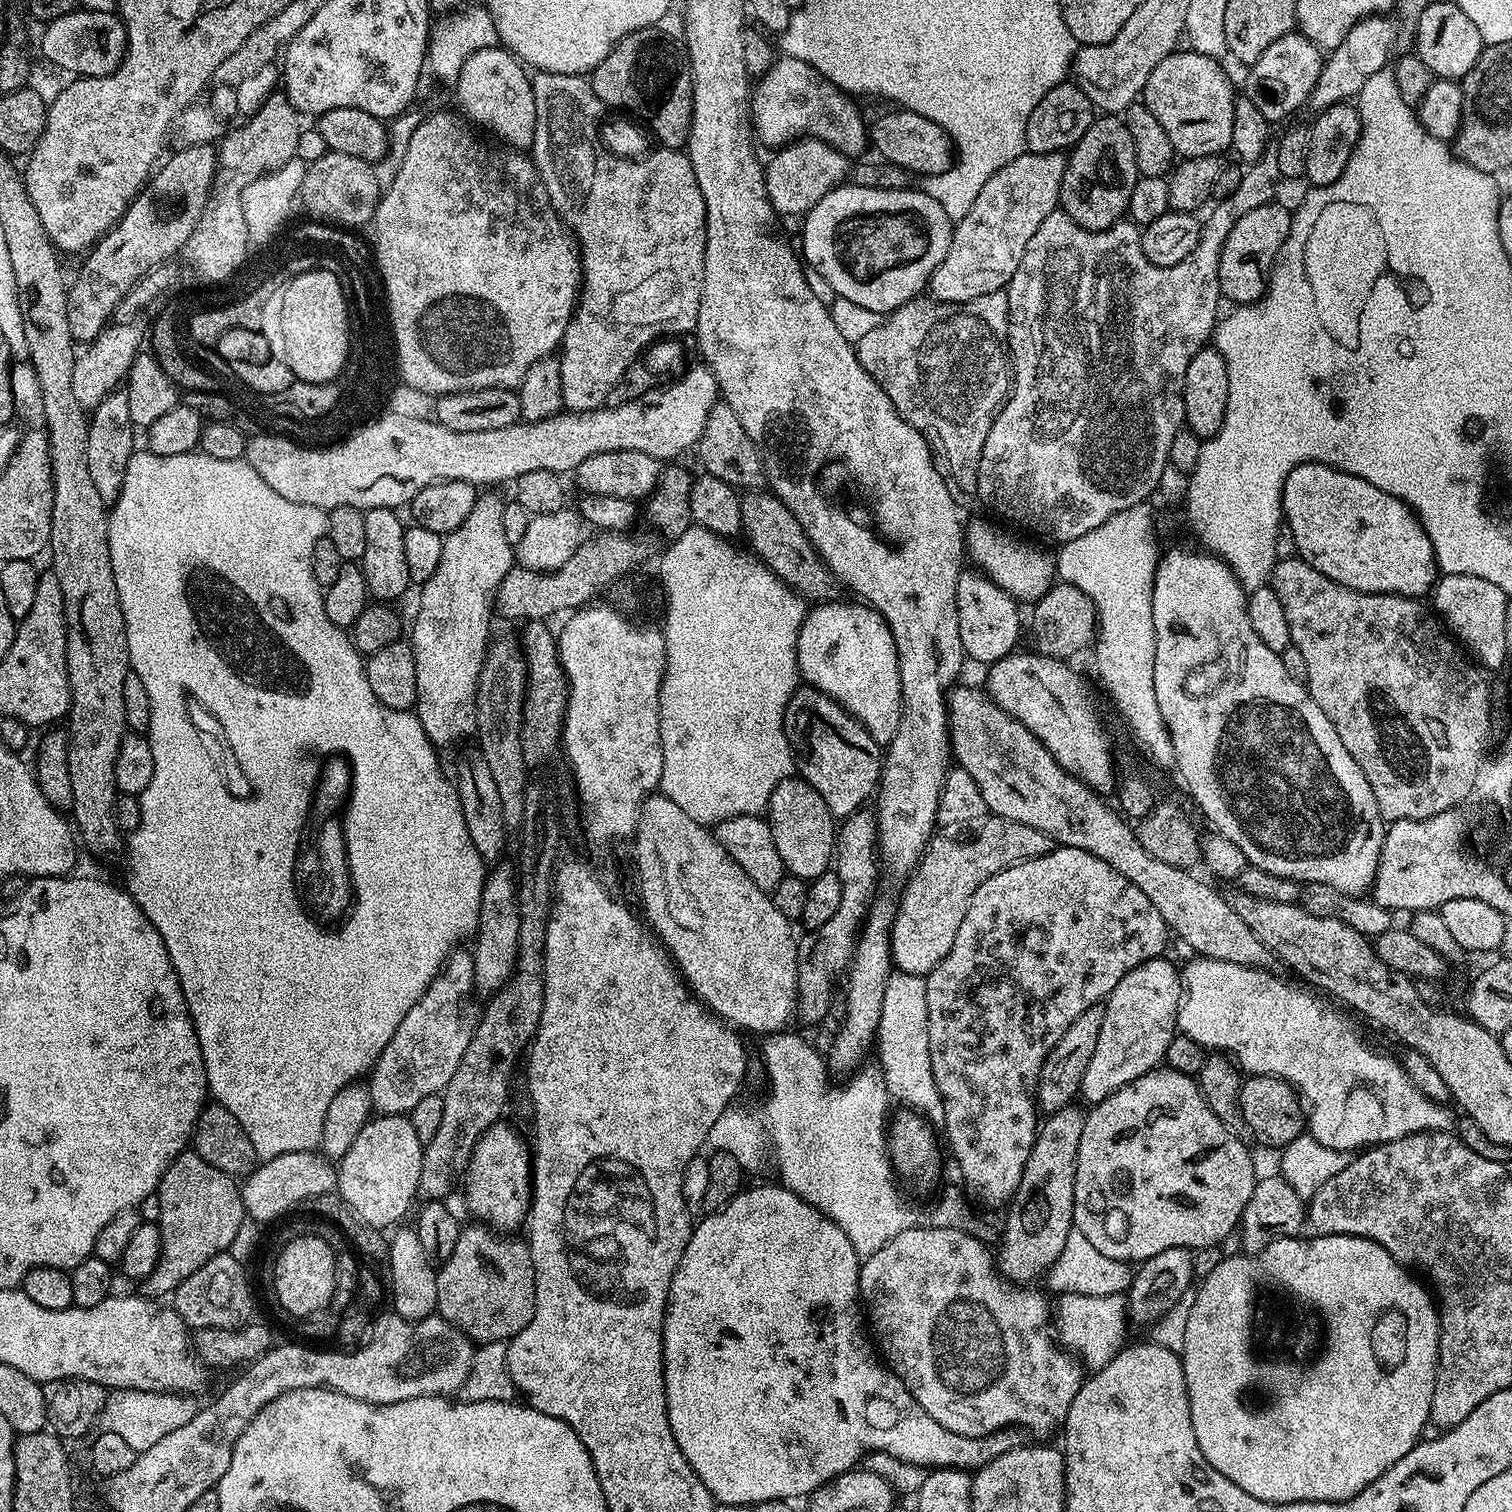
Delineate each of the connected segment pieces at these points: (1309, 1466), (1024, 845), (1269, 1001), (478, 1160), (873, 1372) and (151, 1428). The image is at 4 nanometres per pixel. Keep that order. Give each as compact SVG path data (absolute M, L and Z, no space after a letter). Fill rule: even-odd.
M1316 1234L1313 1237L1313 1240L1304 1240L1305 1238L1287 1236L1281 1240L1275 1240L1270 1242L1270 1246L1261 1250L1255 1259L1244 1254L1225 1255L1221 1258L1218 1266L1214 1266L1214 1270L1210 1270L1210 1274L1206 1274L1199 1281L1200 1288L1198 1284L1195 1289L1194 1306L1190 1306L1190 1318L1186 1321L1186 1342L1178 1352L1184 1367L1186 1390L1190 1398L1190 1418L1194 1422L1194 1438L1198 1438L1198 1450L1202 1450L1206 1462L1214 1466L1218 1474L1230 1478L1234 1486L1242 1486L1246 1494L1254 1494L1254 1498L1275 1504L1301 1504L1307 1500L1337 1504L1343 1500L1354 1499L1358 1493L1366 1490L1366 1486L1370 1486L1370 1482L1386 1474L1386 1470L1390 1470L1390 1466L1394 1466L1398 1458L1410 1454L1415 1444L1420 1443L1425 1435L1424 1427L1429 1427L1430 1424L1430 1402L1434 1398L1434 1378L1440 1353L1440 1313L1433 1293L1425 1285L1424 1289L1415 1280L1417 1277L1403 1264L1396 1261L1390 1254L1386 1254L1386 1250L1378 1246L1378 1242L1370 1242L1366 1238L1357 1236ZM1252 1260L1256 1260L1261 1274L1274 1287L1285 1288L1292 1295L1289 1297L1305 1304L1318 1306L1324 1311L1324 1316L1328 1316L1328 1352L1324 1352L1324 1360L1320 1360L1320 1364L1312 1368L1312 1376L1308 1376L1308 1380L1304 1380L1304 1384L1296 1388L1296 1392L1288 1392L1284 1400L1276 1400L1276 1404L1272 1404L1272 1408L1264 1408L1264 1412L1252 1412L1252 1408L1248 1408L1248 1400L1244 1400L1244 1388L1252 1388L1252 1384L1256 1384L1256 1364L1252 1364L1252 1356L1248 1356L1248 1316L1252 1316L1252 1307L1258 1300L1256 1264Z
M992 816L979 825L980 833L973 840L951 840L948 836L933 835L928 847L920 855L916 867L907 877L908 885L900 896L900 908L895 909L892 917L892 963L895 971L905 972L911 976L927 976L932 973L950 954L950 946L954 946L954 937L958 934L958 926L962 926L962 918L966 918L966 906L970 898L974 898L974 890L986 882L994 874L1006 870L1024 860L1033 860L1052 851L1054 842L1049 836L1043 836L1030 826L1022 826L1022 822L1010 822L1001 816Z
M1192 958L1182 968L1182 999L1176 1015L1176 1027L1179 1035L1190 1038L1198 1047L1231 1058L1241 1073L1276 1076L1295 1088L1306 1109L1307 1135L1322 1142L1322 1146L1330 1146L1330 1150L1356 1154L1415 1132L1452 1132L1457 1127L1457 1117L1452 1117L1453 1109L1428 1100L1426 1094L1410 1082L1410 1074L1406 1074L1403 1063L1397 1057L1395 1060L1371 1048L1356 1029L1351 1015L1345 1014L1323 995L1304 988L1275 976L1272 970Z
M497 1122L480 1136L472 1152L471 1160L466 1169L468 1178L468 1208L477 1216L477 1221L487 1222L500 1230L516 1230L525 1223L532 1195L532 1178L534 1175L534 1156L530 1144L523 1140L510 1125Z
M776 1182L760 1184L757 1188L745 1187L725 1208L713 1211L701 1224L699 1221L693 1227L692 1237L688 1239L688 1245L682 1254L682 1262L678 1262L676 1272L672 1275L668 1287L668 1306L664 1310L666 1410L674 1442L678 1442L678 1450L686 1454L686 1462L690 1462L694 1474L702 1478L702 1486L710 1490L717 1505L755 1506L771 1500L792 1502L795 1501L795 1496L807 1497L815 1488L829 1484L834 1477L852 1471L870 1452L885 1452L907 1464L917 1464L925 1470L958 1468L970 1474L985 1468L991 1460L1010 1450L1025 1447L1026 1436L1019 1428L999 1428L989 1436L966 1438L962 1434L946 1430L946 1426L938 1426L938 1422L934 1422L934 1418L930 1418L930 1414L926 1414L926 1410L918 1406L904 1383L892 1373L891 1368L878 1359L873 1341L866 1331L860 1299L861 1263L854 1246L834 1221L814 1206L808 1205L798 1194Z
M118 1388L109 1395L98 1424L103 1431L121 1436L129 1446L134 1446L134 1450L139 1454L150 1450L154 1442L162 1442L166 1434L182 1430L182 1426L186 1426L186 1422L190 1422L190 1418L194 1418L198 1410L196 1399L195 1395L178 1392L147 1392Z

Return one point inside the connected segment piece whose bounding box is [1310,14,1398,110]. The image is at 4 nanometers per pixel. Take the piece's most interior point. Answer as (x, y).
(1364, 51)

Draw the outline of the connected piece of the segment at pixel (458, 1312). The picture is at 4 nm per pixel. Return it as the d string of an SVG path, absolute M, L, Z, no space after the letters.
M488 1226L465 1227L454 1254L439 1265L436 1312L446 1322L481 1345L509 1341L534 1318L536 1275L530 1250L523 1239L501 1234Z

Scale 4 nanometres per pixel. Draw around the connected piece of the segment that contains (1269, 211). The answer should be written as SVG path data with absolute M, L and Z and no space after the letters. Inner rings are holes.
M1280 203L1263 204L1258 210L1250 210L1250 214L1242 214L1226 238L1218 262L1220 295L1225 301L1233 300L1231 303L1236 306L1255 304L1267 292L1268 277L1276 265L1276 255L1282 250L1292 225L1290 208Z

